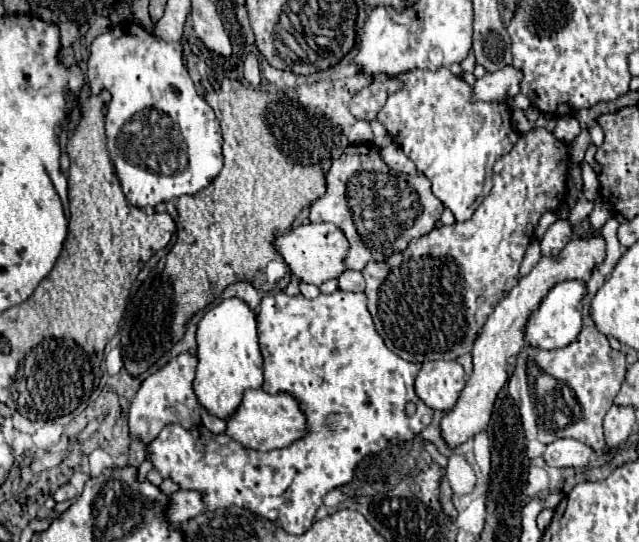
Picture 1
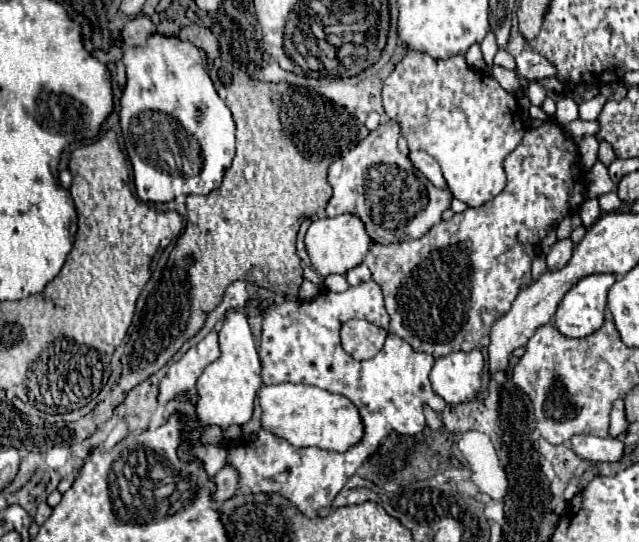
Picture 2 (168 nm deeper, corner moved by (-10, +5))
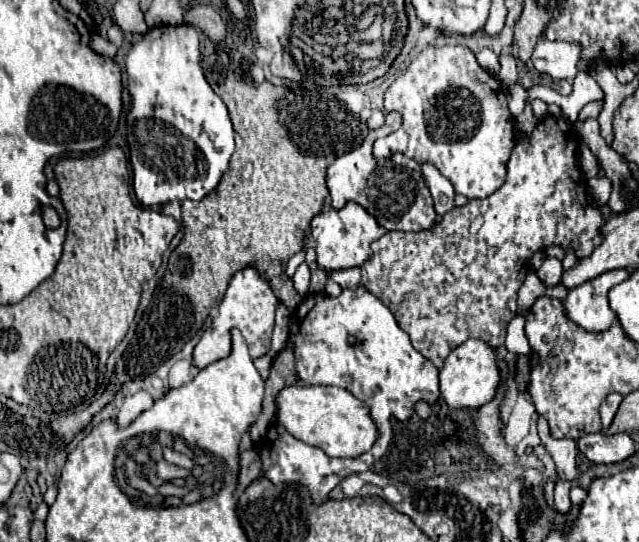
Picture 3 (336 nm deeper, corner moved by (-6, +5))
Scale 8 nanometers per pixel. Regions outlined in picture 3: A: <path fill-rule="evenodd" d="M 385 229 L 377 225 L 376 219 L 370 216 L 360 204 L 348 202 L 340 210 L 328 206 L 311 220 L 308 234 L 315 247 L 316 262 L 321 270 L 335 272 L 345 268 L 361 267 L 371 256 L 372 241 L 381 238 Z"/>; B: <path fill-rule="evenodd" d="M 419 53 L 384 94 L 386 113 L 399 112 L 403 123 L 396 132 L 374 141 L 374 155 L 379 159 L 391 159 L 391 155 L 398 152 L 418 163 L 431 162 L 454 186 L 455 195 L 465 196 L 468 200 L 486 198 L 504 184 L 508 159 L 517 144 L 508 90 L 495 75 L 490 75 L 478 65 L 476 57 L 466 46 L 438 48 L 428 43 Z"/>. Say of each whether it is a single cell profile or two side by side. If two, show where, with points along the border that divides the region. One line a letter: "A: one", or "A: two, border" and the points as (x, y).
A: one
B: one

